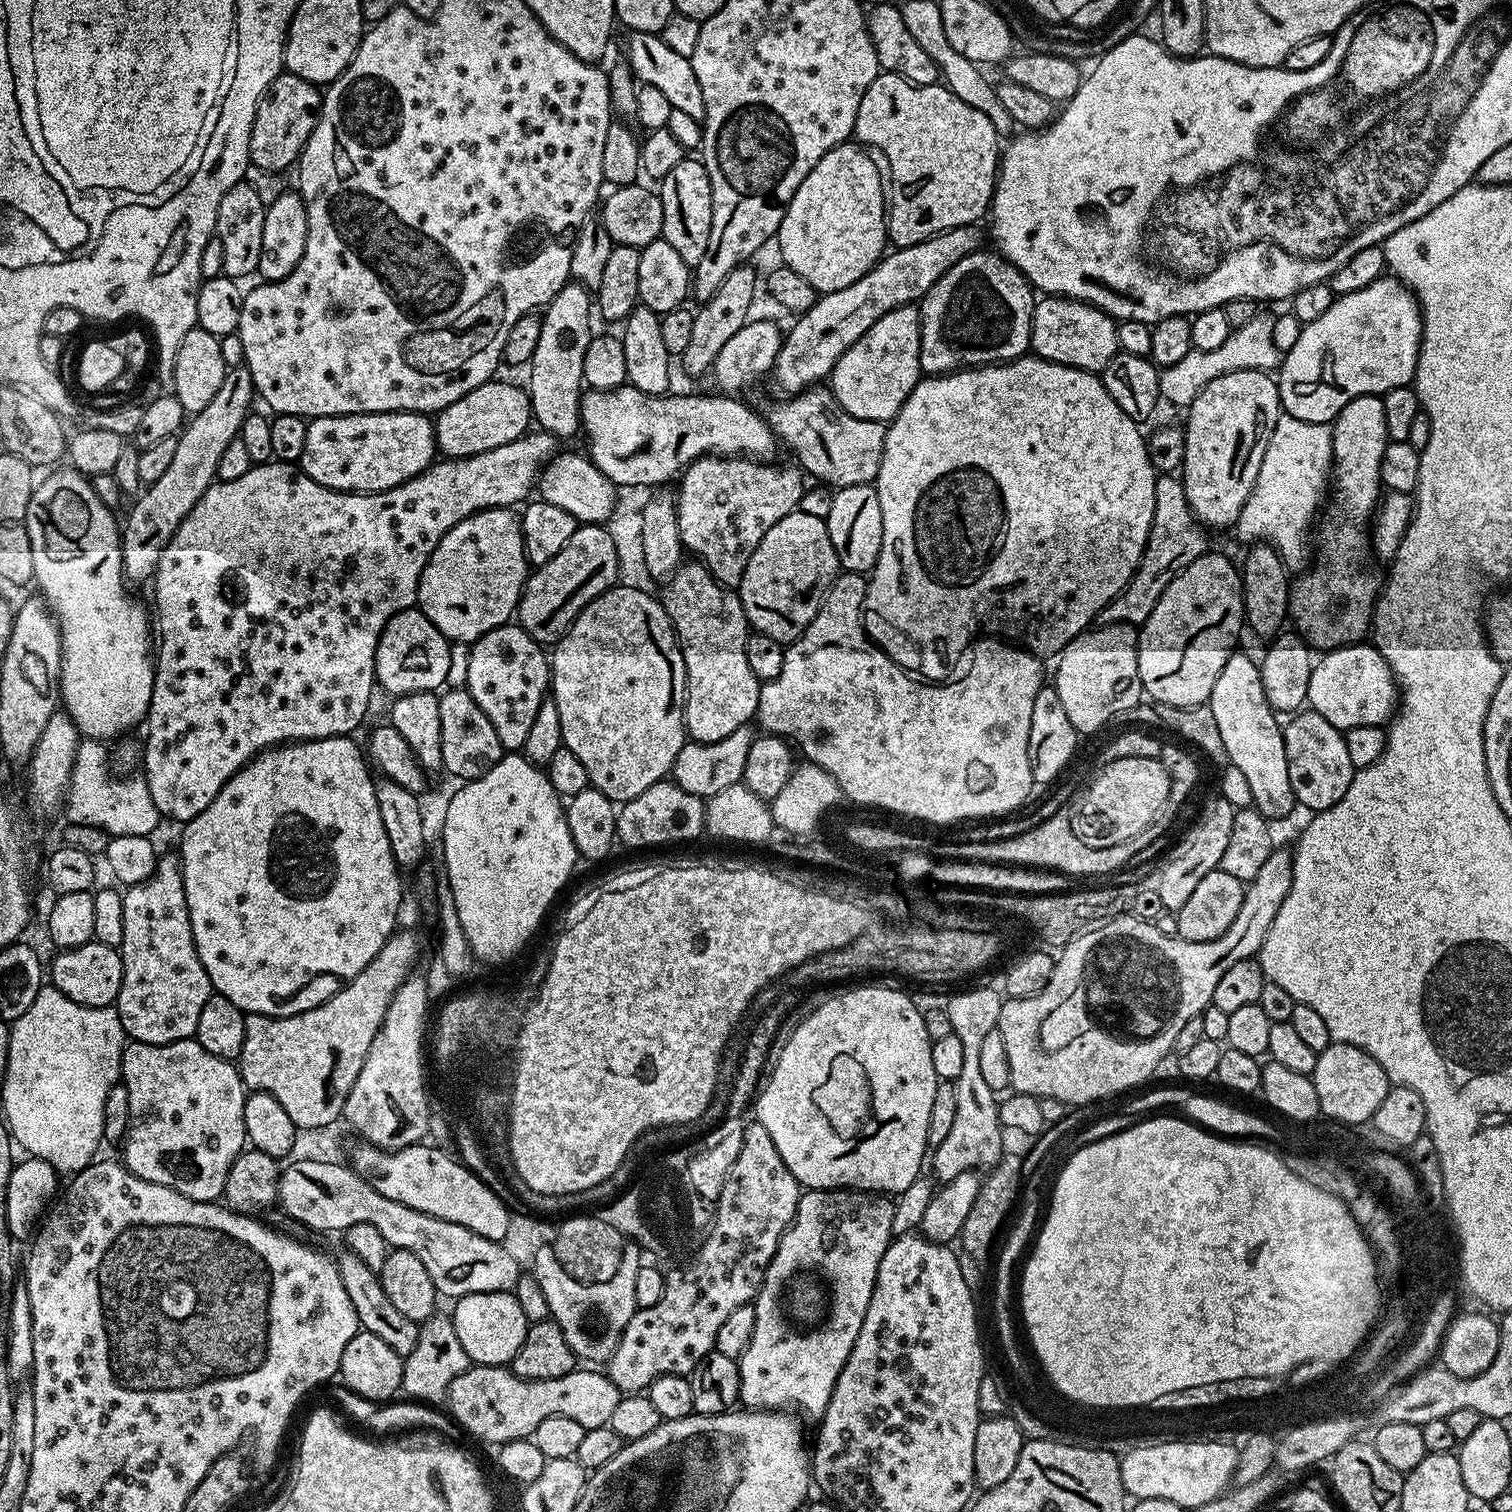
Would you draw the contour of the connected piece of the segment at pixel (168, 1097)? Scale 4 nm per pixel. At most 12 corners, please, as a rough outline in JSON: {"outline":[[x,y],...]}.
{"outline":[[129,1043],[124,1167],[219,1201],[246,1148],[239,1067]]}

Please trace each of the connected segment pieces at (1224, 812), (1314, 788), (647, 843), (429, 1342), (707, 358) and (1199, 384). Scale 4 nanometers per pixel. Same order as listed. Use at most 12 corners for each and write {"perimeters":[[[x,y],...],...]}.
{"perimeters":[[[1213,794],[1154,876],[1175,914],[1219,869],[1236,807]],[[1300,710],[1283,725],[1297,805],[1325,812],[1350,790],[1344,732]],[[665,778],[619,805],[616,839],[656,848],[704,832],[701,797]],[[451,1317],[421,1323],[401,1391],[441,1405],[472,1366]],[[741,266],[695,309],[682,357],[705,375],[748,323],[756,272]],[[1257,311],[1218,350],[1193,348],[1160,372],[1161,397],[1184,410],[1214,378],[1271,373],[1276,316]]]}

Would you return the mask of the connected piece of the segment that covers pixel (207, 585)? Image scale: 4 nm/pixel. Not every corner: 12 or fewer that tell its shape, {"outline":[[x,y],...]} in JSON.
{"outline":[[532,430],[336,492],[214,482],[162,550],[142,779],[193,820],[347,736],[455,524]]}

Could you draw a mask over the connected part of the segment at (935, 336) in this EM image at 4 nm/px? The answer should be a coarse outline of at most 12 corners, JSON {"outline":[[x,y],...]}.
{"outline":[[995,251],[919,301],[921,373],[999,364],[1032,343],[1032,283]]}

